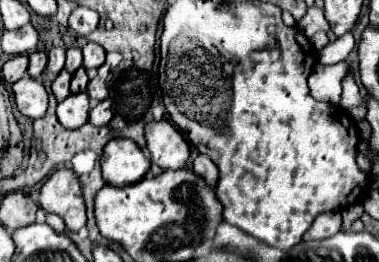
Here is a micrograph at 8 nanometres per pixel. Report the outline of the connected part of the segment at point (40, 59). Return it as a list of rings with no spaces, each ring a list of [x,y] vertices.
[[[35,51],[35,53],[29,55],[29,69],[27,69],[27,73],[29,73],[31,77],[39,79],[41,73],[45,71],[45,65],[47,65],[47,53]]]

